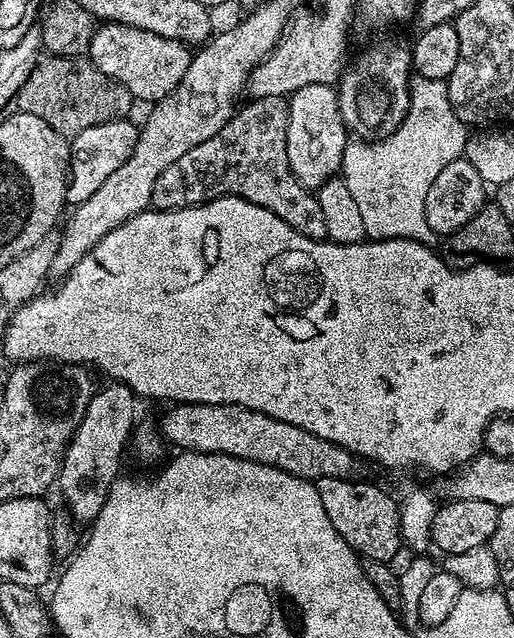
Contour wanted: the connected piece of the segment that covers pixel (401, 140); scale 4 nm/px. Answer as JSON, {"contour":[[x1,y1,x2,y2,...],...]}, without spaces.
{"contour":[[416,76,411,83,409,111,393,135,374,144,367,139,348,140,341,176,361,210,370,240,409,239,422,245,436,244,437,235,425,219,425,195,429,195,433,179,464,156,468,136,468,126,457,119,451,106,447,82]]}

